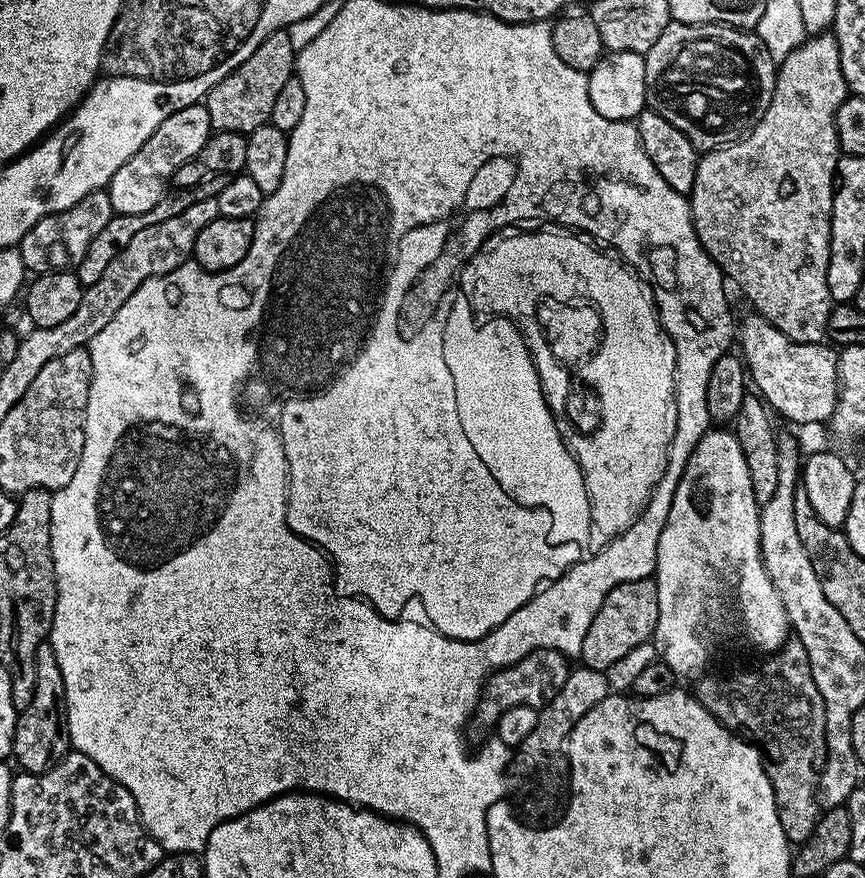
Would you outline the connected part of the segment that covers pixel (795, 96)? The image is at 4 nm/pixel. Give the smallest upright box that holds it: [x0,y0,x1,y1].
[690,34,849,344]

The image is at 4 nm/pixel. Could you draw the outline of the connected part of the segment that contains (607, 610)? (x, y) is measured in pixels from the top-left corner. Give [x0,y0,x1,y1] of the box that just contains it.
[579,579,658,673]

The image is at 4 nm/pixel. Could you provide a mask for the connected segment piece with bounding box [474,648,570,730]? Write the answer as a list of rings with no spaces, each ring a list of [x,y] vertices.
[[[539,648],[526,658],[514,662],[510,666],[498,669],[488,678],[484,685],[479,704],[474,709],[474,720],[488,730],[495,729],[498,718],[506,714],[506,710],[514,710],[514,706],[530,706],[537,710],[546,707],[562,690],[562,682],[566,682],[570,671],[569,657],[563,656],[556,648]]]

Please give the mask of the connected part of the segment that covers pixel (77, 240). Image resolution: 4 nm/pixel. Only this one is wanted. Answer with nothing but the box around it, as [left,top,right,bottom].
[18,190,113,274]

